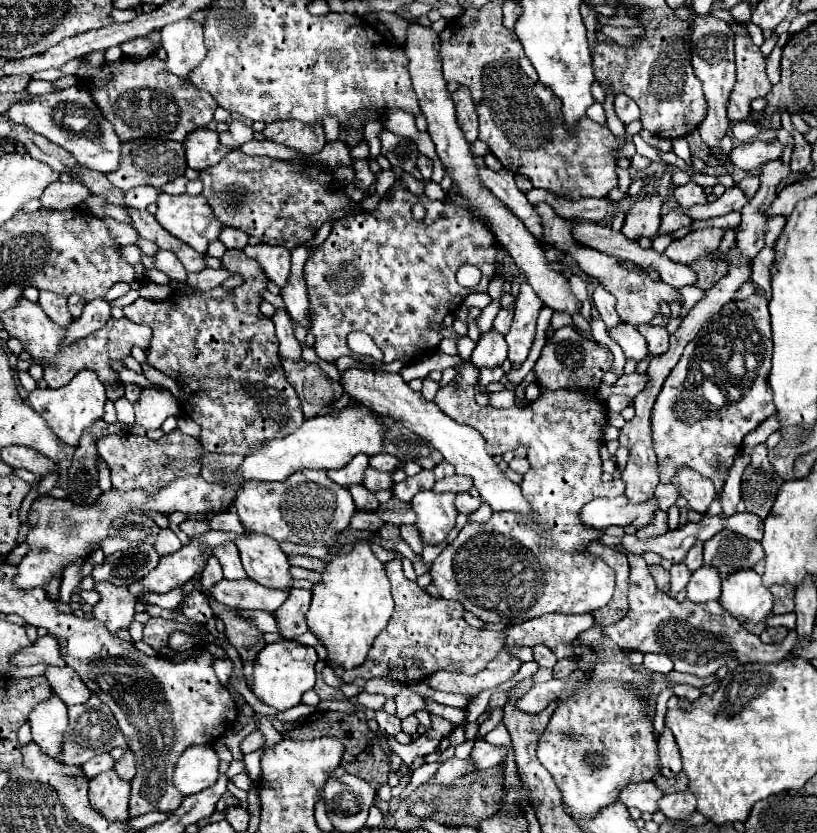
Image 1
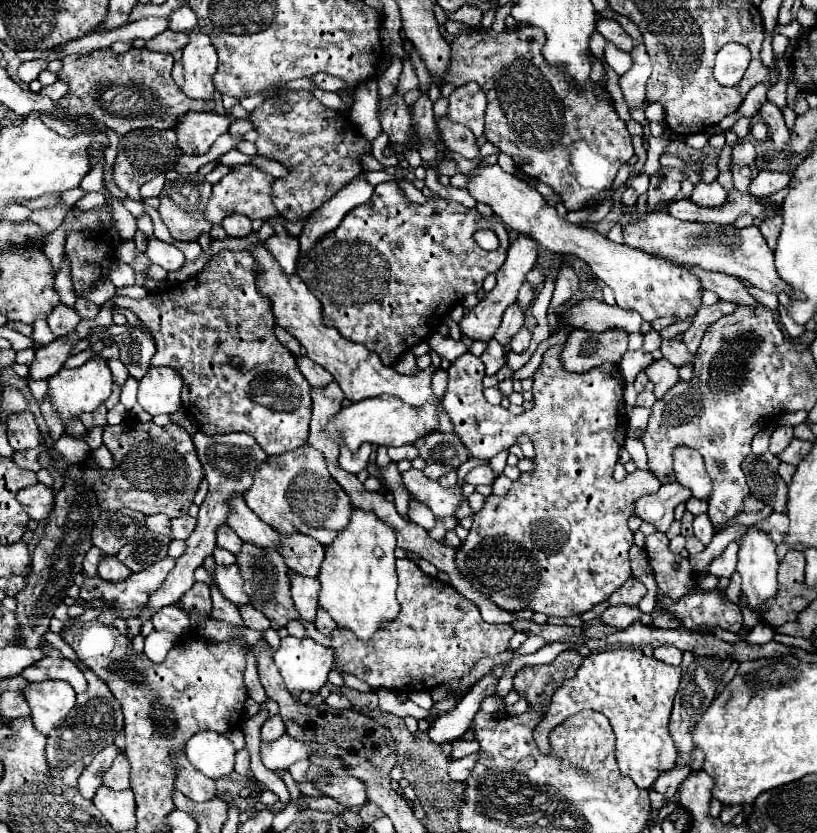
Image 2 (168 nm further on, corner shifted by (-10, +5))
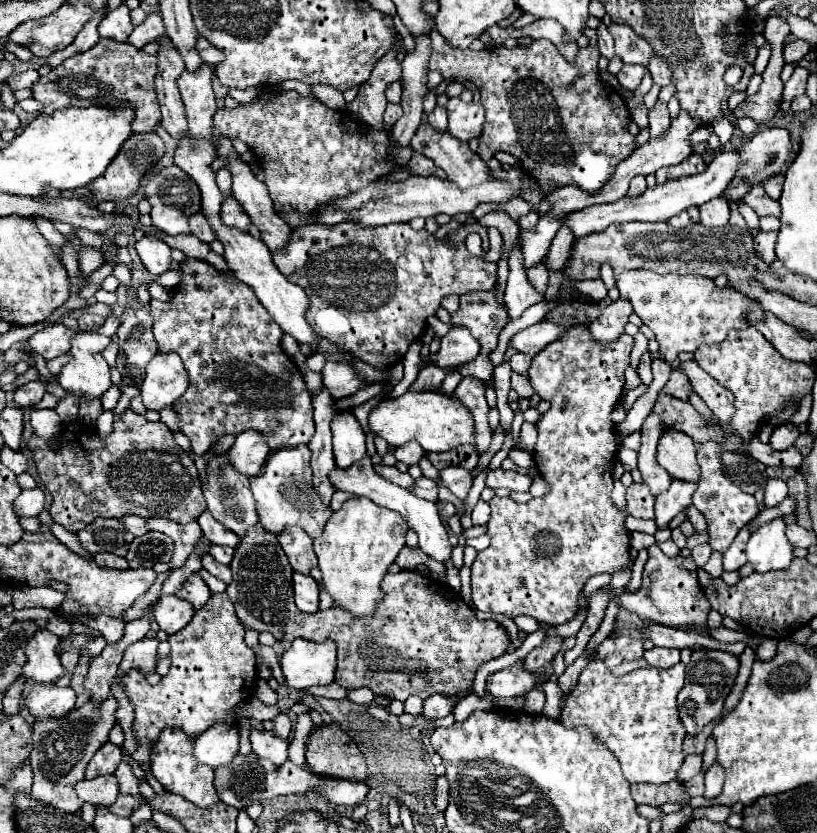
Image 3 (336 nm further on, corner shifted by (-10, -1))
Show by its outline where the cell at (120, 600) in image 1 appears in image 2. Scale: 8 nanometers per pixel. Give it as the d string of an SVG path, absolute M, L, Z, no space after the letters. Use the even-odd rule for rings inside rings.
M108 556L98 566L98 576L106 582L120 582L120 580L126 580L130 574L132 572L122 562L118 562L114 556Z

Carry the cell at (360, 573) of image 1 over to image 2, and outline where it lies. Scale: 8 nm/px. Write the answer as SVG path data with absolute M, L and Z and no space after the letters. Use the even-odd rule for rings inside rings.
M354 510L350 516L350 524L338 534L338 538L330 546L326 546L326 556L318 574L318 580L322 584L320 596L318 596L320 608L326 610L340 628L352 630L362 642L370 640L382 628L382 624L392 622L394 614L400 612L400 606L396 600L398 580L394 570L394 562L396 562L394 548L396 548L394 530L382 520L378 520L374 514L362 512L362 510Z

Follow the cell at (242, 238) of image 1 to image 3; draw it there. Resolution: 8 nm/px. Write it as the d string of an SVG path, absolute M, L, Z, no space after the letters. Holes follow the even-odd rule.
M228 196L222 202L222 214L220 216L222 216L224 224L228 224L228 226L236 226L240 230L248 230L248 226L250 226L250 216L246 216L244 208L232 196Z

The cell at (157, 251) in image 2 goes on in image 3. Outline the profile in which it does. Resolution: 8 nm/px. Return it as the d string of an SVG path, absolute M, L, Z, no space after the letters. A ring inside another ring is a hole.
M144 236L142 240L136 242L136 252L150 274L160 276L162 272L168 272L172 250L162 240L154 240L150 236Z

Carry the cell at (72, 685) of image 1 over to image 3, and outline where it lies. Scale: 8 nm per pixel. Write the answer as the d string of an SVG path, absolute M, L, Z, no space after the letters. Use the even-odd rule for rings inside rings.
M38 630L26 642L26 668L24 678L34 682L56 682L64 674L60 658L54 654L60 638L50 630Z

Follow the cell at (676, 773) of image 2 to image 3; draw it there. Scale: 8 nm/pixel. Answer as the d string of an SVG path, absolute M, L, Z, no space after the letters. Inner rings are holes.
M690 754L690 756L686 756L682 768L678 770L676 780L688 782L688 780L692 780L700 772L700 768L702 768L702 754Z

